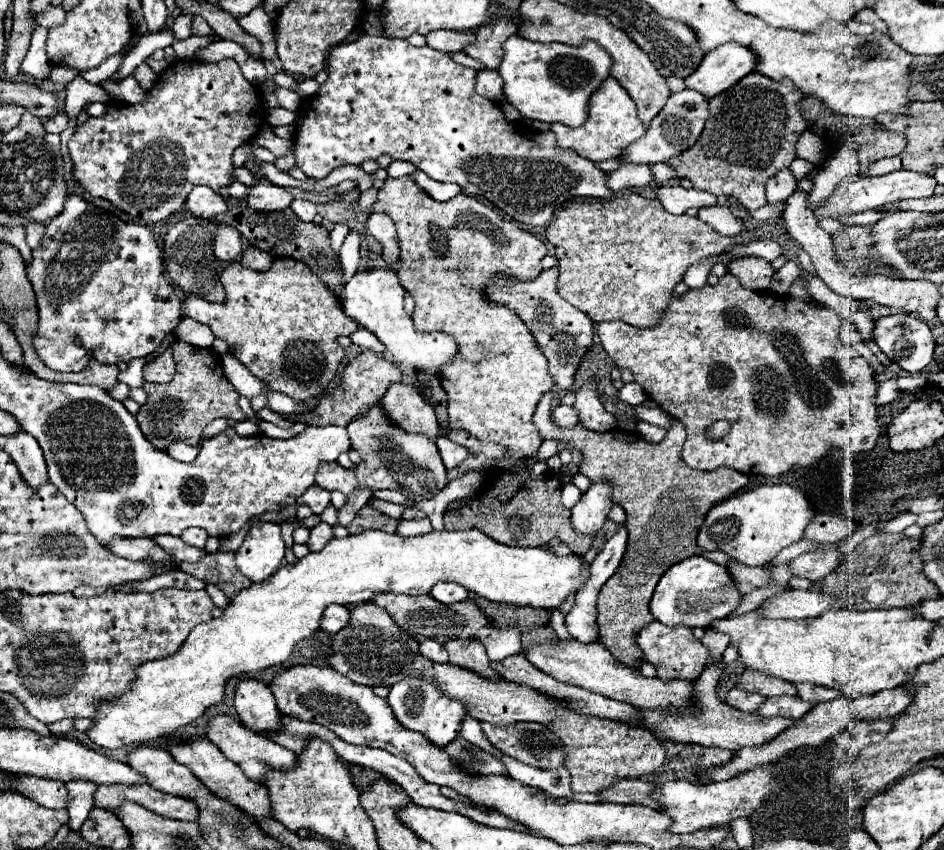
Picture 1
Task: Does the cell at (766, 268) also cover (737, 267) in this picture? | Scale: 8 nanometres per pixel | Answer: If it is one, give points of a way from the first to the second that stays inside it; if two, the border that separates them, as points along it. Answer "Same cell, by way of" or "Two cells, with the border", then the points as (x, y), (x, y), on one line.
Same cell, by way of (751, 265)

